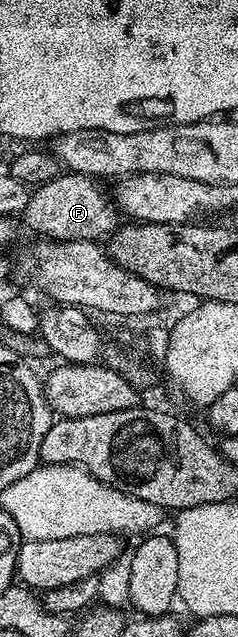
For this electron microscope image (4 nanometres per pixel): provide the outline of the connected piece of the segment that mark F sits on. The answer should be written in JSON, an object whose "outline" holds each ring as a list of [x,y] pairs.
{"outline":[[[62,172],[49,182],[43,182],[32,190],[23,214],[23,221],[42,238],[54,241],[95,241],[108,238],[118,228],[119,210],[100,189],[98,182],[82,173]]]}

